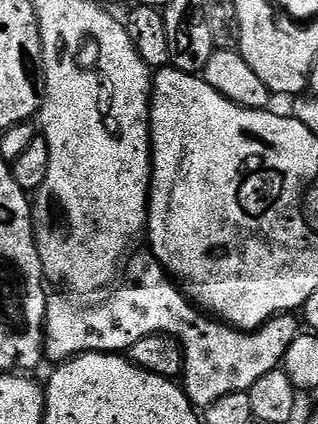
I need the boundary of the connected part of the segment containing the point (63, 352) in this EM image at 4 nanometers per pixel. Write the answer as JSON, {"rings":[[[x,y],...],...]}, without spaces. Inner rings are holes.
{"rings":[[[134,253],[128,259],[123,270],[125,283],[118,285],[106,302],[86,310],[69,302],[48,307],[45,315],[45,358],[48,361],[60,364],[81,354],[121,354],[144,338],[176,338],[185,353],[183,389],[197,408],[207,408],[225,396],[246,393],[259,384],[263,376],[284,363],[287,348],[299,333],[292,313],[278,314],[257,330],[234,330],[198,310],[165,273],[155,255],[144,253]]]}

